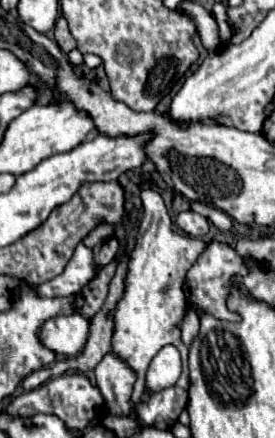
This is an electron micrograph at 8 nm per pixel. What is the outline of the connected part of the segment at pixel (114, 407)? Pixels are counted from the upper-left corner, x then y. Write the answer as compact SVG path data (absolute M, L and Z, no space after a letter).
M106 354L104 360L94 370L98 388L104 398L106 412L112 416L130 416L132 414L132 384L136 374L124 366L112 354Z

